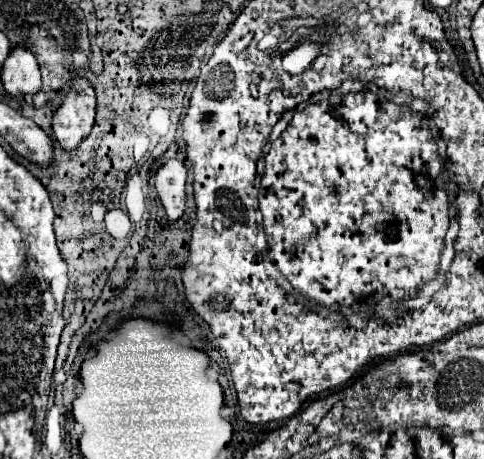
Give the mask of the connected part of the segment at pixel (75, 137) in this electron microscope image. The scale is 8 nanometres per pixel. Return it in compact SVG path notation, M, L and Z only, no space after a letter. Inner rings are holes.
M77 78L63 106L53 114L53 134L65 152L75 152L89 136L95 120L95 92L87 80Z

